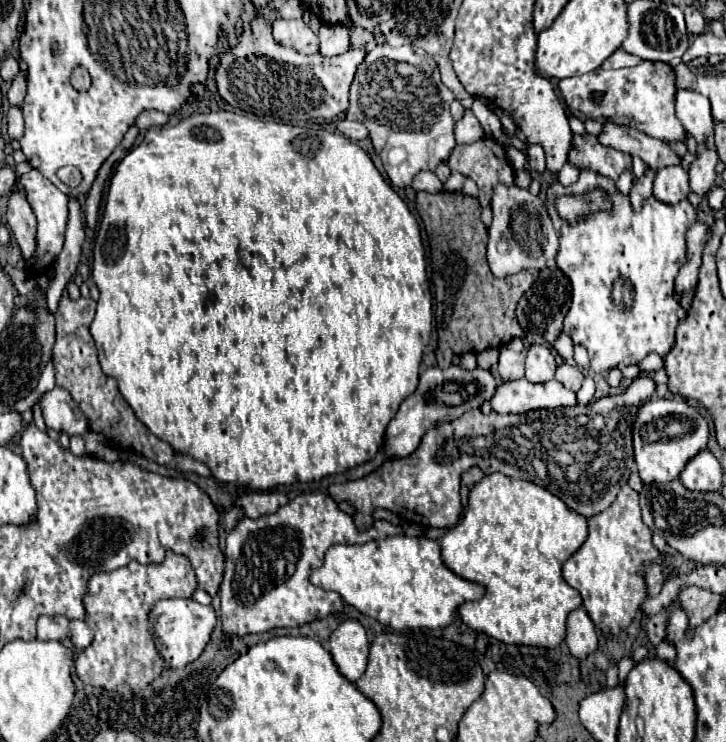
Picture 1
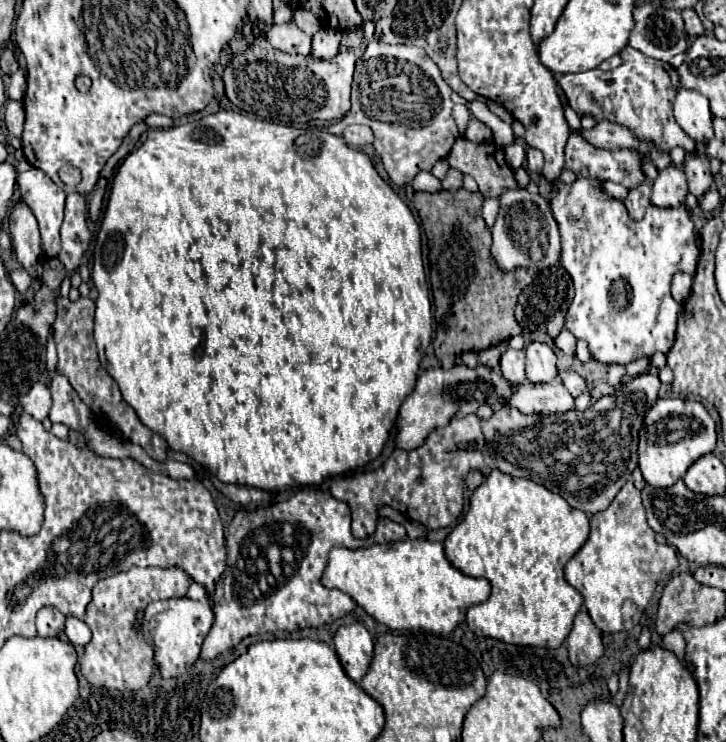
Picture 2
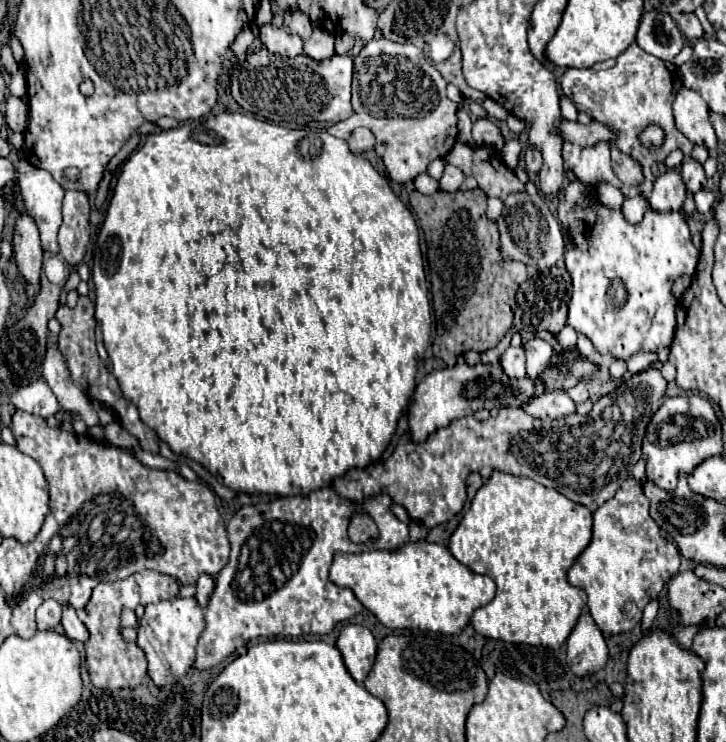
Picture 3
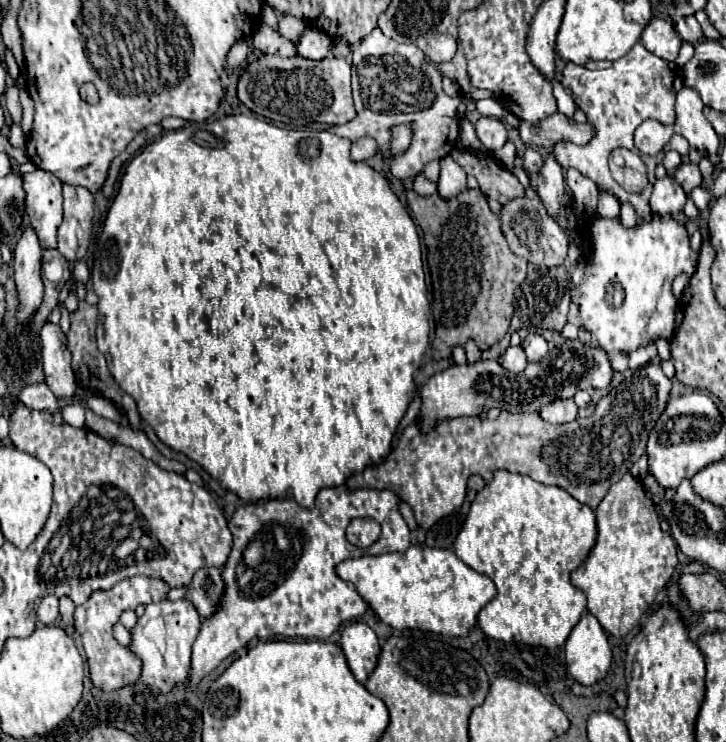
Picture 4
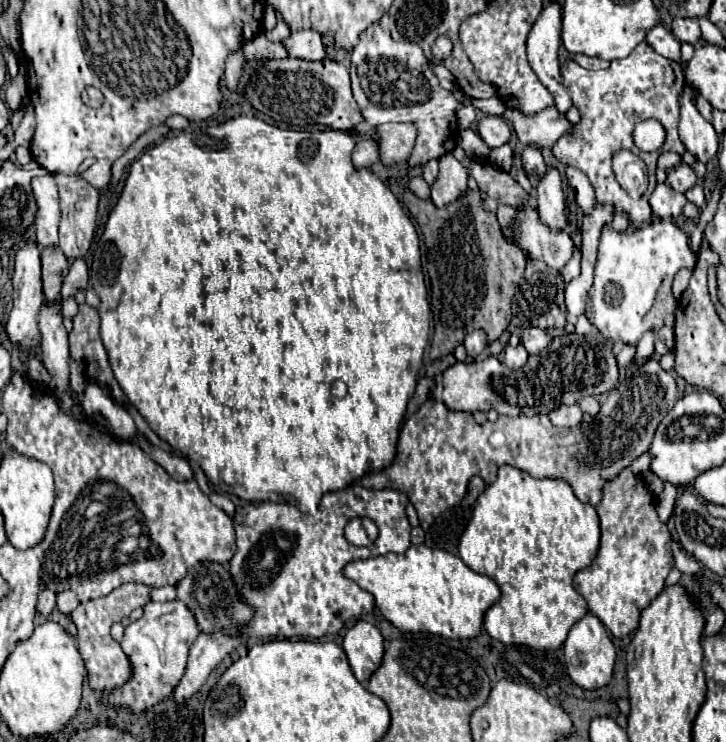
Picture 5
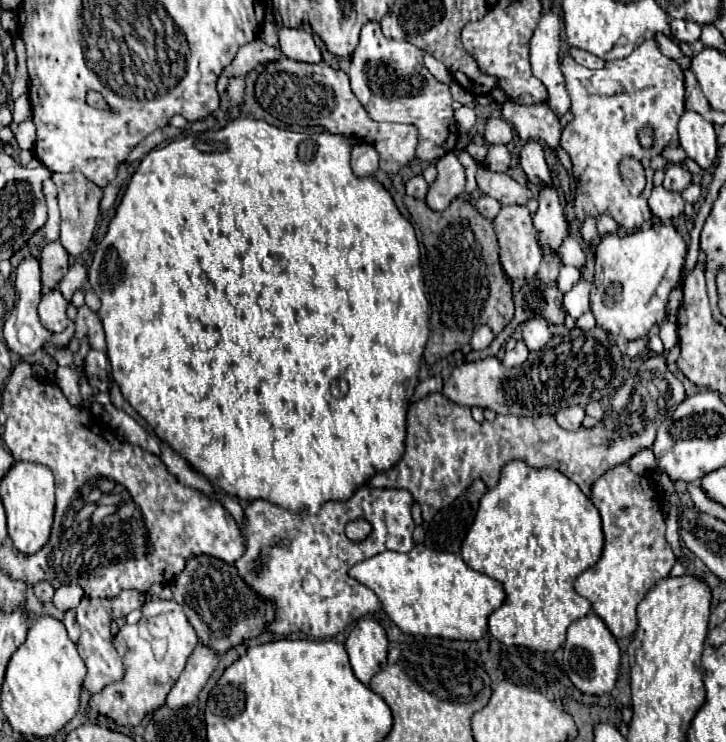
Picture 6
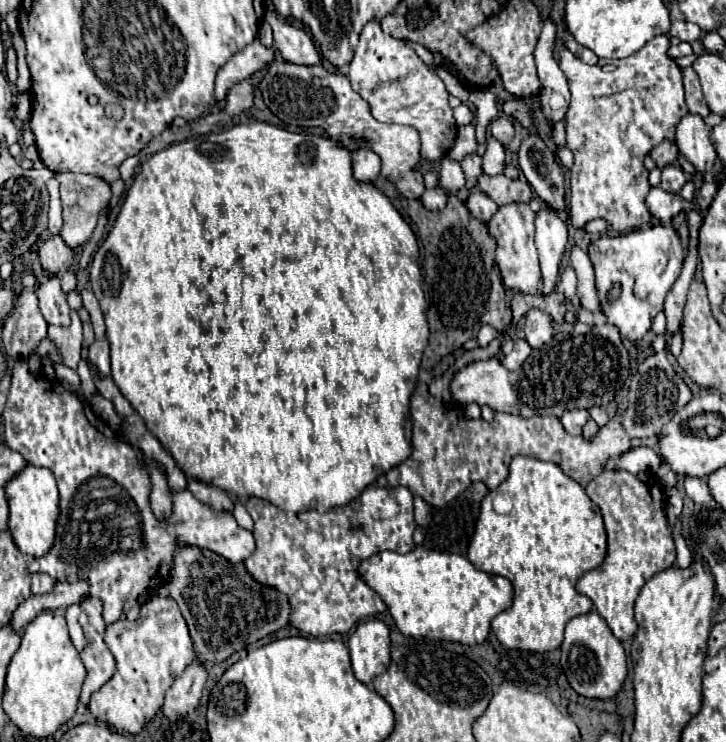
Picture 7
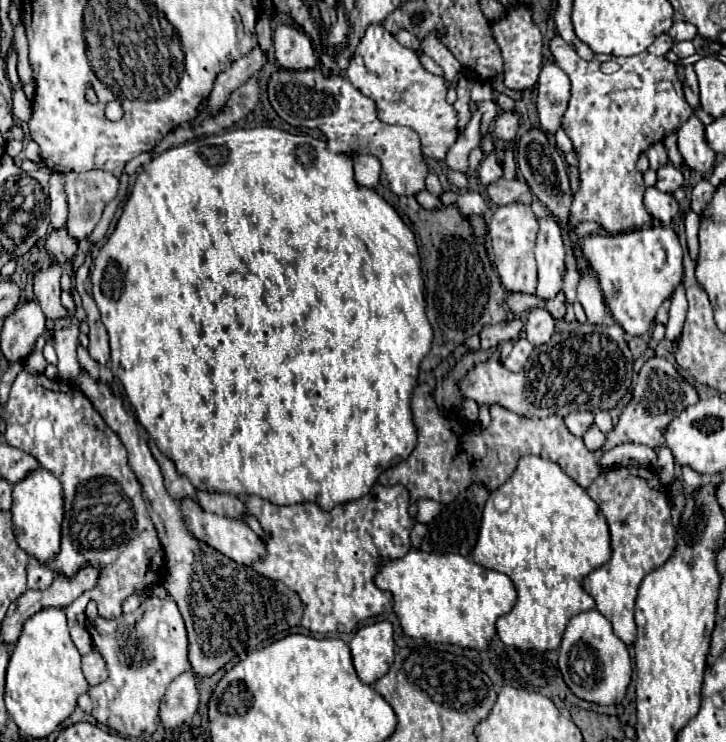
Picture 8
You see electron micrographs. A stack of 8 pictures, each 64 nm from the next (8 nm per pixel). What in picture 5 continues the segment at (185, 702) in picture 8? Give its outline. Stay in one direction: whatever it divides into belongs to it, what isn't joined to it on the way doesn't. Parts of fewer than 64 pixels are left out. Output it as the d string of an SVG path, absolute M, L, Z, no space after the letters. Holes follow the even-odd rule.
M360 484L326 492L314 516L302 514L294 504L260 502L246 504L234 514L236 552L230 560L230 576L236 584L238 596L254 614L248 624L242 624L236 634L216 630L212 634L200 632L190 648L188 668L174 688L174 700L182 702L196 694L206 682L208 674L238 646L250 638L322 638L336 634L348 620L360 618L374 608L374 598L356 582L344 578L342 568L358 558L372 558L388 552L406 552L410 546L410 524L404 514L408 498L396 490L368 490ZM368 516L380 524L380 538L368 546L352 546L344 538L348 520Z

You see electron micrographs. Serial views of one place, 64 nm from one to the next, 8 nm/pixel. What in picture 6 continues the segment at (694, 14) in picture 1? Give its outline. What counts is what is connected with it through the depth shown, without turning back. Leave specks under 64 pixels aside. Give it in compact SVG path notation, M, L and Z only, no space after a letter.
M672 20L670 22L672 28L672 36L678 42L696 42L700 38L700 24L698 22L690 22L690 20Z

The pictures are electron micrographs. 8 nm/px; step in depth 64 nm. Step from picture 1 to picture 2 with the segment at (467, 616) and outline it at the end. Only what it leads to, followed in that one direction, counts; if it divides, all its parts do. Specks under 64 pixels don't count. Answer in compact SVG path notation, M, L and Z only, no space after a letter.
M498 470L490 472L490 476L474 490L464 520L444 540L446 558L454 568L466 576L482 576L492 584L490 598L478 606L470 606L466 612L466 622L472 632L506 644L558 648L566 640L572 620L582 606L582 594L564 580L564 564L582 548L588 532L588 516L570 508L560 494L530 480L512 478Z

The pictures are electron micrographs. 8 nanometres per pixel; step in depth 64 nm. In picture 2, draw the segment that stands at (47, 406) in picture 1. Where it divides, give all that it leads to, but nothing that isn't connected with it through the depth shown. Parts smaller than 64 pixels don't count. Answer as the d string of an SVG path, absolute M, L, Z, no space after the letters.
M54 372L52 376L52 406L48 412L48 418L52 424L64 424L70 430L84 430L88 422L92 422L92 414L88 408L84 408L84 402L76 396L68 380Z

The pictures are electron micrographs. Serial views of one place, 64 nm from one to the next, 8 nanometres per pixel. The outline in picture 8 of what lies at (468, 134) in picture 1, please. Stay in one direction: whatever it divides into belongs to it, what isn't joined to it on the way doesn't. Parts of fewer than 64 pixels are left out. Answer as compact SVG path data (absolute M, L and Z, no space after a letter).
M502 112L500 116L496 116L494 136L498 140L510 142L516 138L516 134L518 134L518 114L516 112Z

